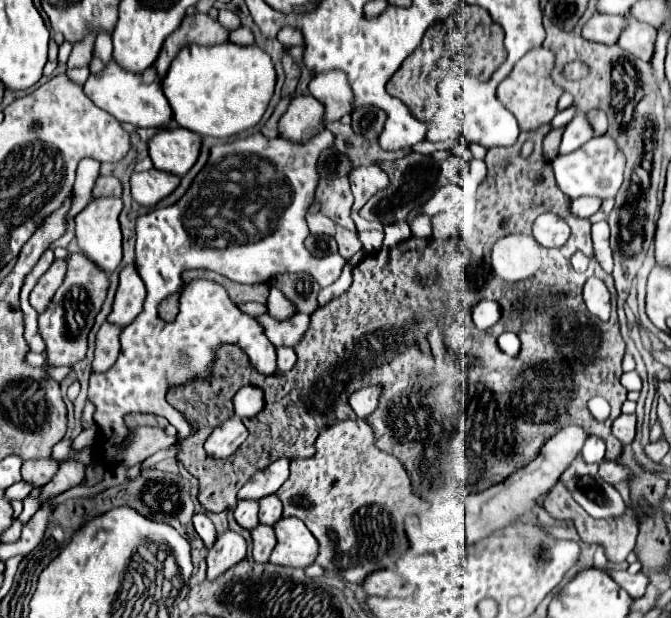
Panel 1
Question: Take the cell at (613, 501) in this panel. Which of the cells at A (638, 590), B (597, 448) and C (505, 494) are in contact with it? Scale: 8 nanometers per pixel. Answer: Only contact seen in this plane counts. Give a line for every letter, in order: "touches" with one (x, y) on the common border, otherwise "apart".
A: apart
B: touches (587, 461)
C: touches (567, 466)

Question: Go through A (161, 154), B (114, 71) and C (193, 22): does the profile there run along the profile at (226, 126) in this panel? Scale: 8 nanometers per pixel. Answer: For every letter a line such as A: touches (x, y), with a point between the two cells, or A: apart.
A: touches (189, 129)
B: touches (168, 101)
C: touches (190, 46)

